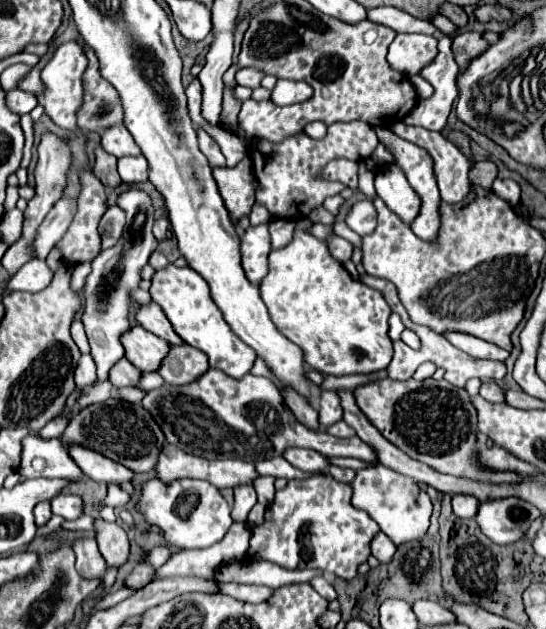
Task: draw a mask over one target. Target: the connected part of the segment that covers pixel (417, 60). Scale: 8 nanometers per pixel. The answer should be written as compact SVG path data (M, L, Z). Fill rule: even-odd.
M397 35L389 45L387 61L399 73L407 77L417 75L421 65L427 65L435 57L437 39L429 35Z

